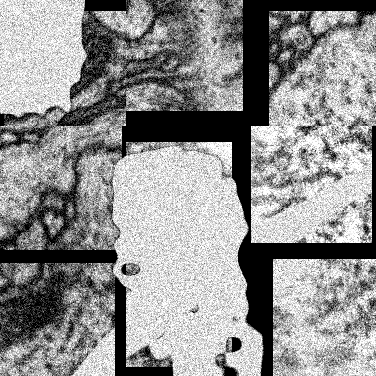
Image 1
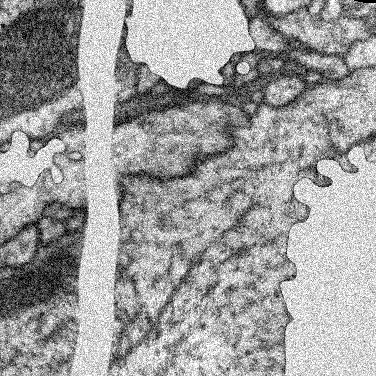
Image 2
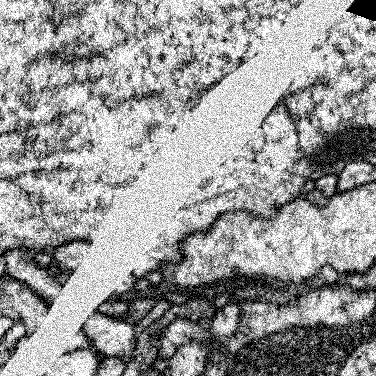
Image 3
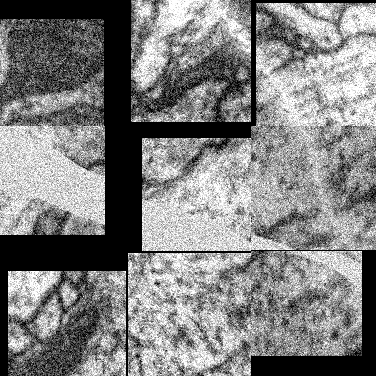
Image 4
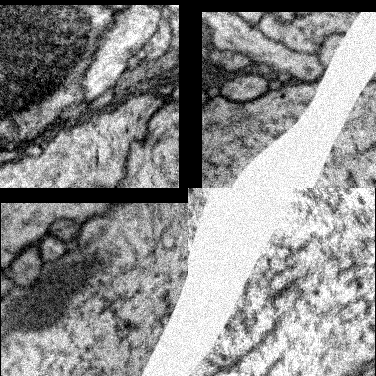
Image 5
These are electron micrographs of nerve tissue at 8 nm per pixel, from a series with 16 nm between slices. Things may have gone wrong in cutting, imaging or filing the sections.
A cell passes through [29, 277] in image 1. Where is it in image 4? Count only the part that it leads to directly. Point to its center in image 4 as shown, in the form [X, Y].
[47, 323]

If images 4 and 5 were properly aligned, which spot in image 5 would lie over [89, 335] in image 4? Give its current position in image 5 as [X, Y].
[74, 293]

